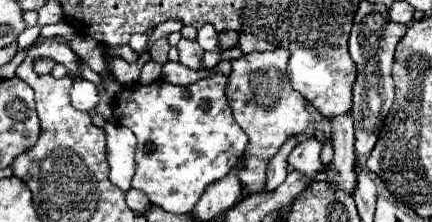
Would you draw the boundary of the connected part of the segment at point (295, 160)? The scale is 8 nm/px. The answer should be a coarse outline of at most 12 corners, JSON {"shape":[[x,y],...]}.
{"shape":[[305,139],[289,153],[289,165],[309,181],[323,169],[323,145]]}

